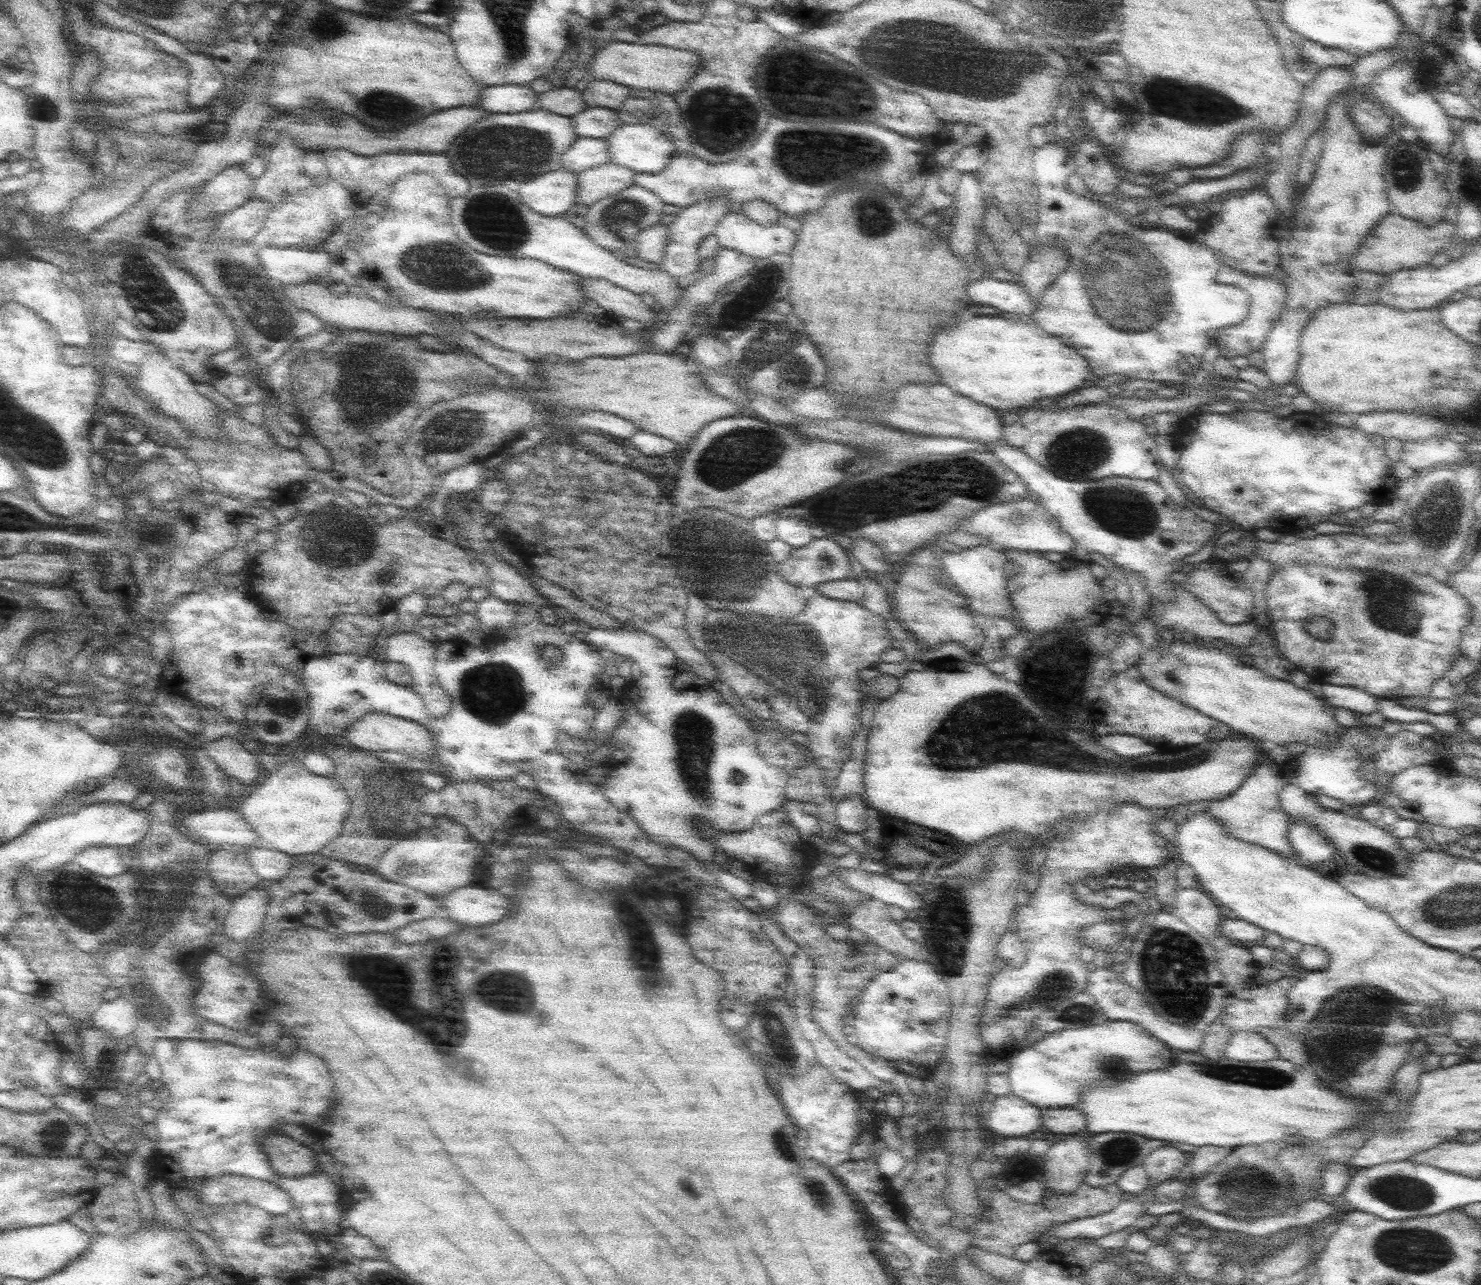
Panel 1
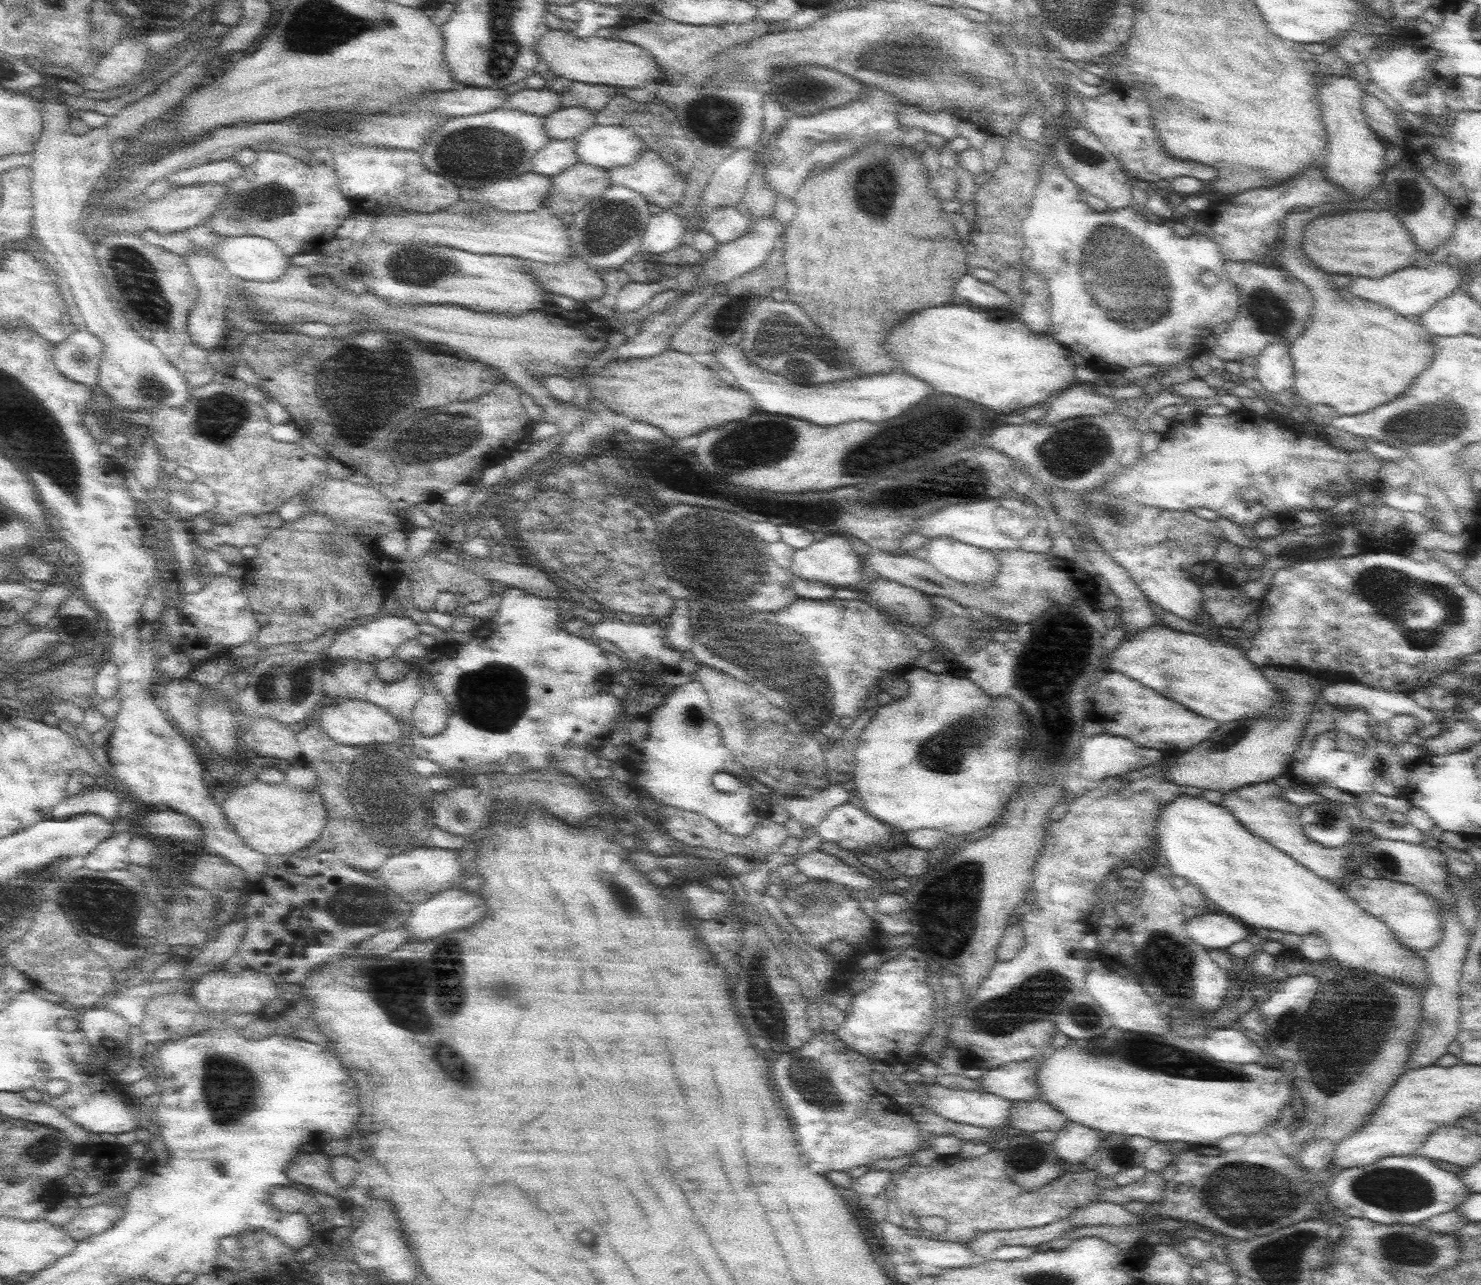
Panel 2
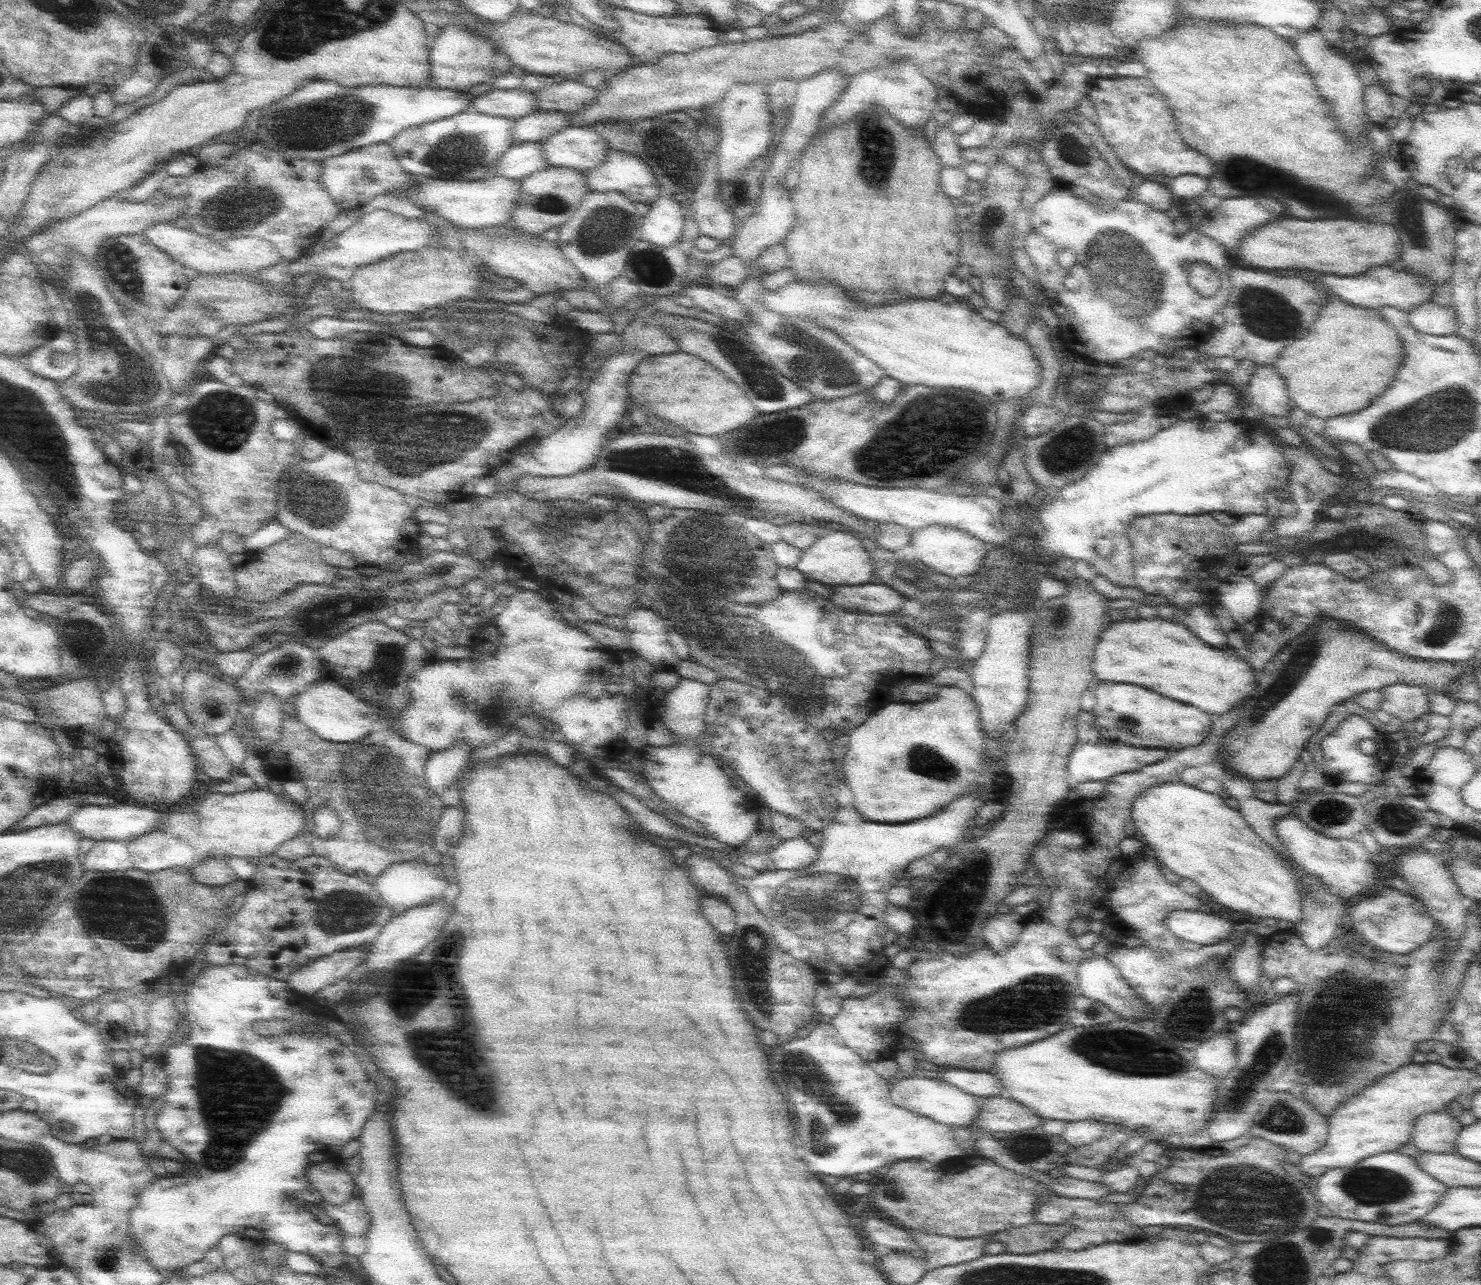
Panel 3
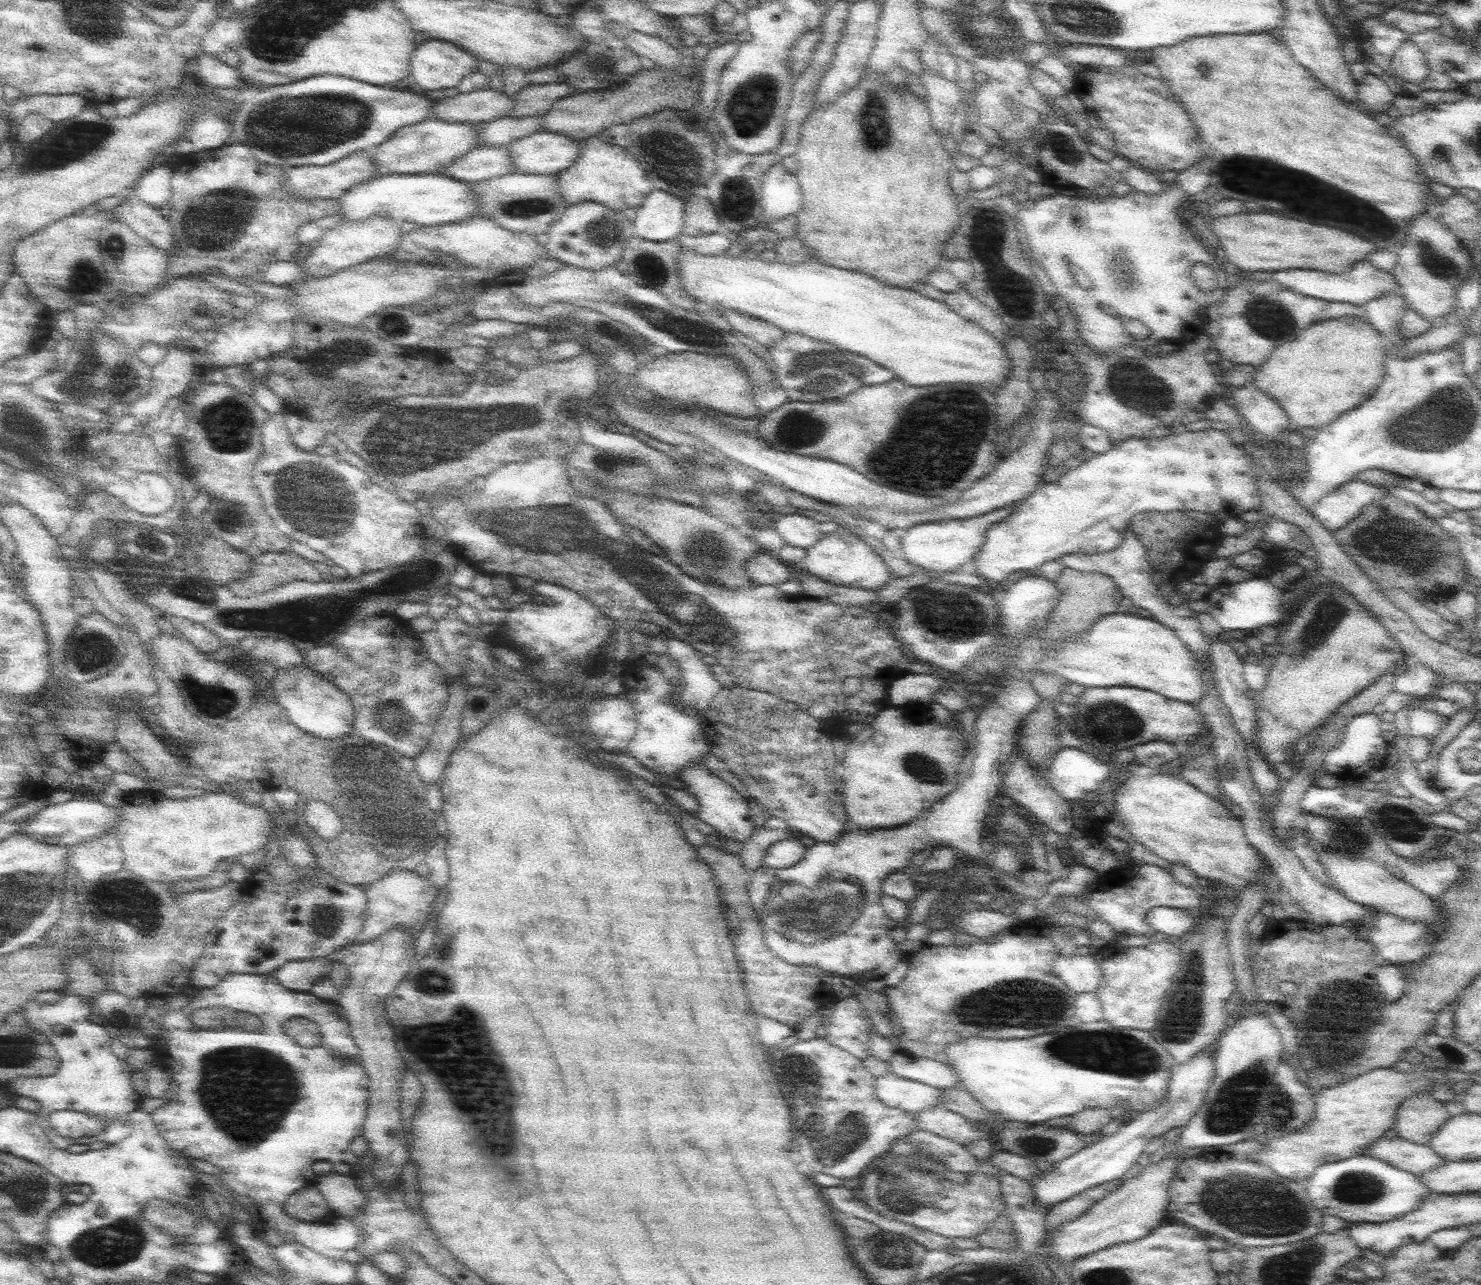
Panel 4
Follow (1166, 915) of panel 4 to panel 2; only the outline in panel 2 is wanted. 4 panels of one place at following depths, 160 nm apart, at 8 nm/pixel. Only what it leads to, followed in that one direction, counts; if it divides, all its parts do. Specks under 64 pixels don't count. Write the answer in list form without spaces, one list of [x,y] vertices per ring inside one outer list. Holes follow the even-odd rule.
[[[1187,914],[1188,934],[1207,950],[1226,950],[1244,940],[1248,928],[1228,914]]]

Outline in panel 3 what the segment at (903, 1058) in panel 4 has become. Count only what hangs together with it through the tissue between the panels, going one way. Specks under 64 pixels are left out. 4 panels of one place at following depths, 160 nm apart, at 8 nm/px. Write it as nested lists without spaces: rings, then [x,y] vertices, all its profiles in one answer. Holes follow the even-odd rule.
[[[944,1067],[943,1070],[930,1075],[936,1075],[938,1079],[942,1079],[943,1081],[953,1084],[956,1088],[982,1099],[1001,1096],[1002,1093],[1004,1093],[999,1078],[990,1071],[980,1072]]]

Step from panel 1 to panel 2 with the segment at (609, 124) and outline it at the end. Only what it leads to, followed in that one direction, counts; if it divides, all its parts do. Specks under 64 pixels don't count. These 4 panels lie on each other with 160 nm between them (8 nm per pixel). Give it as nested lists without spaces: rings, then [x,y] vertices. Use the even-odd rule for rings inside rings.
[[[583,106],[558,109],[544,116],[544,132],[551,140],[576,139],[597,123],[597,111]]]

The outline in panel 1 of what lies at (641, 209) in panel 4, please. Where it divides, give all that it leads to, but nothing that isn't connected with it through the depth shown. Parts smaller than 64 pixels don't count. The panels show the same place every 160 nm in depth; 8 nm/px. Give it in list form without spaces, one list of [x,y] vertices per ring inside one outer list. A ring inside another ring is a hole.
[[[661,221],[657,222],[636,237],[634,250],[644,262],[660,265],[666,252],[668,237],[669,226]]]

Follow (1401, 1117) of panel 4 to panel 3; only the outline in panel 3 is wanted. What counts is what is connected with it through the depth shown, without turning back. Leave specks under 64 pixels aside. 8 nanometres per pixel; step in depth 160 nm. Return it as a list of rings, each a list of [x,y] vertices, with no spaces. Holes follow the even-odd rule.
[[[1449,1111],[1426,1113],[1415,1122],[1412,1143],[1421,1152],[1457,1152],[1457,1136],[1463,1124]]]

